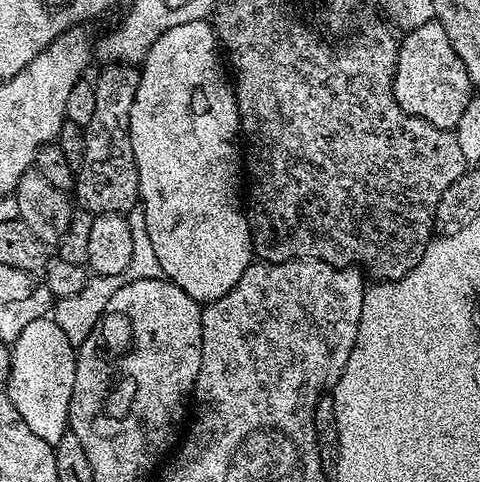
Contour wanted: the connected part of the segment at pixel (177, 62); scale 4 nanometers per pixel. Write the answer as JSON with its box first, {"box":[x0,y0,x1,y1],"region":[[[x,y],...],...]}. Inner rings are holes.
{"box":[128,19,250,305],"region":[[[208,19],[174,25],[174,29],[162,33],[158,41],[150,45],[139,72],[138,93],[134,93],[128,132],[138,165],[138,203],[141,208],[144,206],[142,231],[153,246],[163,278],[178,284],[197,303],[207,305],[230,293],[250,266],[247,254],[233,259],[216,255],[220,251],[216,243],[223,241],[224,226],[236,211],[236,190],[242,187],[242,151],[238,146],[240,110],[229,72],[222,62],[222,44],[216,37],[216,28]]]}

